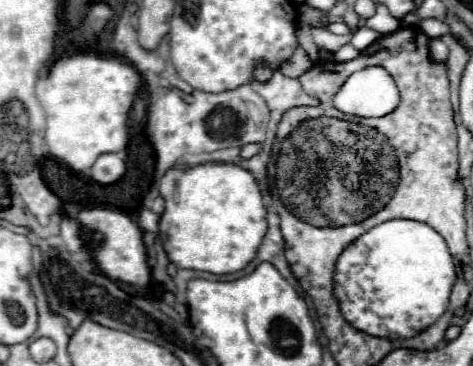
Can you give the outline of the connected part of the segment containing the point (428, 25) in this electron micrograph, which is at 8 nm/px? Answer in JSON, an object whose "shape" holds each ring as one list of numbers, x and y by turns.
{"shape":[[421,19,421,21,419,21,419,27,421,27,431,39,441,37,441,35,445,35,445,33,449,31,449,25,445,25,445,23,439,21,439,19]]}

